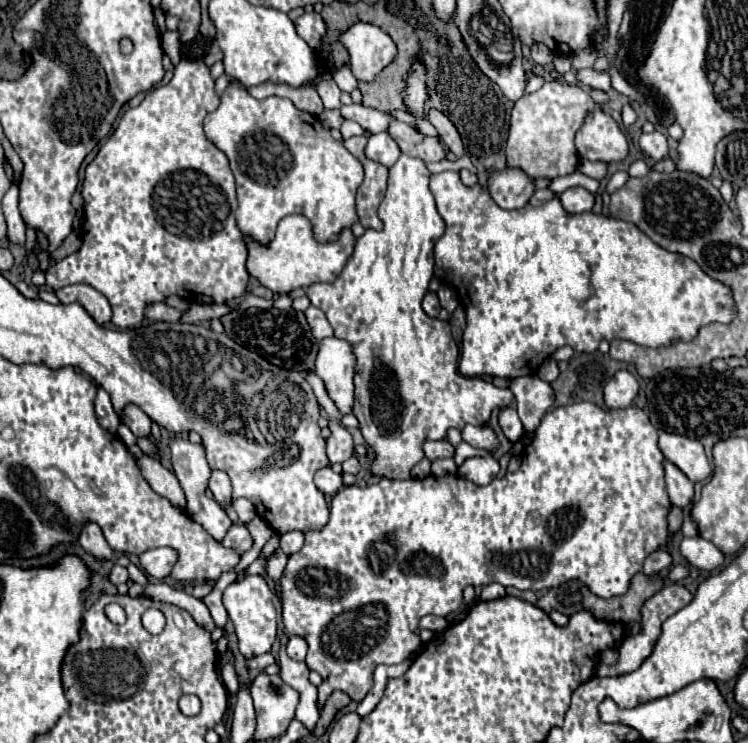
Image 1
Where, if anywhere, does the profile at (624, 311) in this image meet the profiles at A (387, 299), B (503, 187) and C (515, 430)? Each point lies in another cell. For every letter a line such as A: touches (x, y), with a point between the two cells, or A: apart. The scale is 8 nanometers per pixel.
A: touches (441, 219)
B: touches (504, 207)
C: apart

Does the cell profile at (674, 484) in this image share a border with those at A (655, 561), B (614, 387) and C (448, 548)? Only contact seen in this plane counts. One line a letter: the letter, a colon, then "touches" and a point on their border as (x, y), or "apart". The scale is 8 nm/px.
A: apart
B: apart
C: touches (665, 485)

